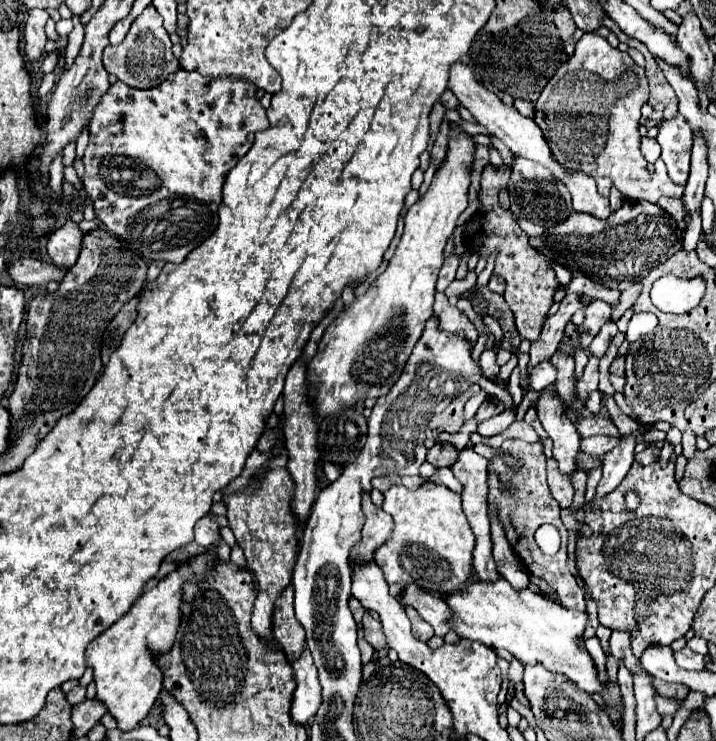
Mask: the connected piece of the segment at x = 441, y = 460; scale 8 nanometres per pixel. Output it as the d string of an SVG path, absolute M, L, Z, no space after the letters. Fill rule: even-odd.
M436 443L432 449L428 449L428 461L434 467L444 467L444 465L454 465L458 459L454 447L450 443Z

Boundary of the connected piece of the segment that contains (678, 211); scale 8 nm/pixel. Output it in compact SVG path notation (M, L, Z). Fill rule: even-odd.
M660 197L658 205L660 205L666 213L670 213L670 215L676 219L676 223L678 223L680 227L684 227L684 223L682 223L684 209L682 209L682 203L680 203L678 199L672 199L672 197Z

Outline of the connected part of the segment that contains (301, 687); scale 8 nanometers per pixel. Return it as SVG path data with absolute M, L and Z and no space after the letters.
M304 651L302 657L292 663L292 669L296 681L296 691L292 699L292 719L296 723L308 723L314 719L322 703L322 687L316 665L312 663L312 655Z

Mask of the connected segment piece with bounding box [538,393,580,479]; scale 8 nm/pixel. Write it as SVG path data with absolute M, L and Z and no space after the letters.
M552 393L538 399L538 417L554 441L554 459L558 461L560 473L570 479L576 471L576 453L580 451L580 435L576 427Z

